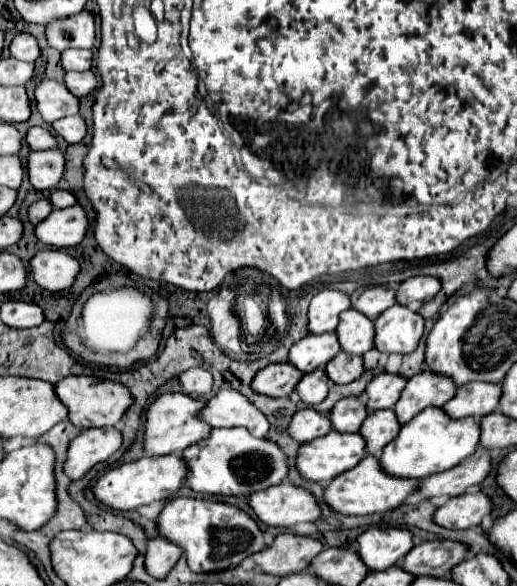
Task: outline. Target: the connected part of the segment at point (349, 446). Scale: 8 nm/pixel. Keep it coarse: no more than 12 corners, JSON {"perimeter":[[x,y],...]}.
{"perimeter":[[326,433],[300,445],[298,473],[330,483],[366,455],[356,433]]}

